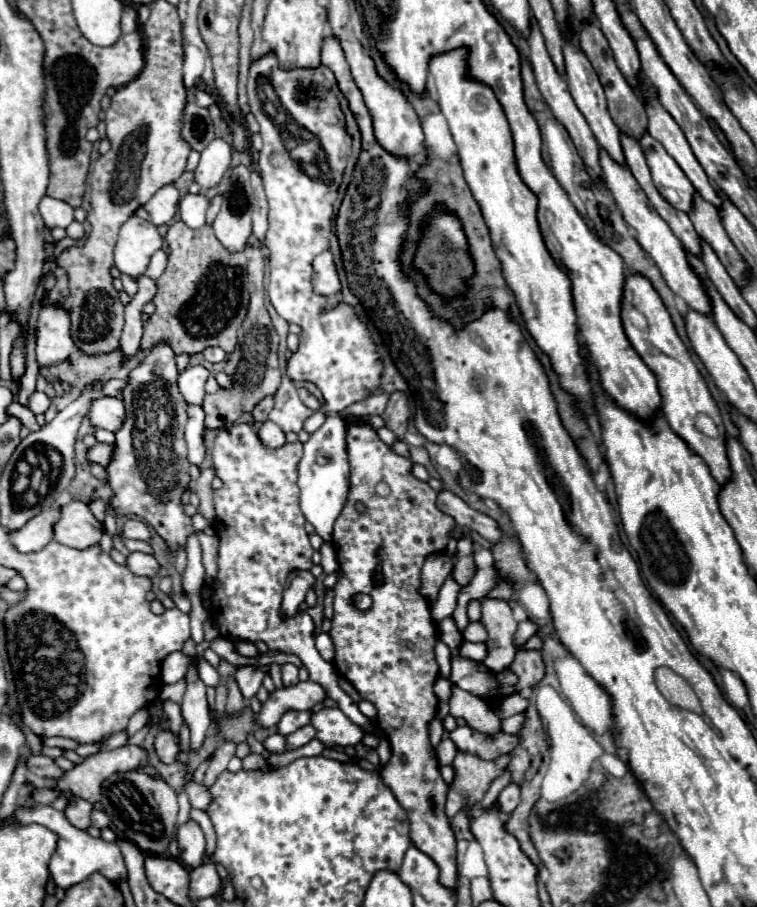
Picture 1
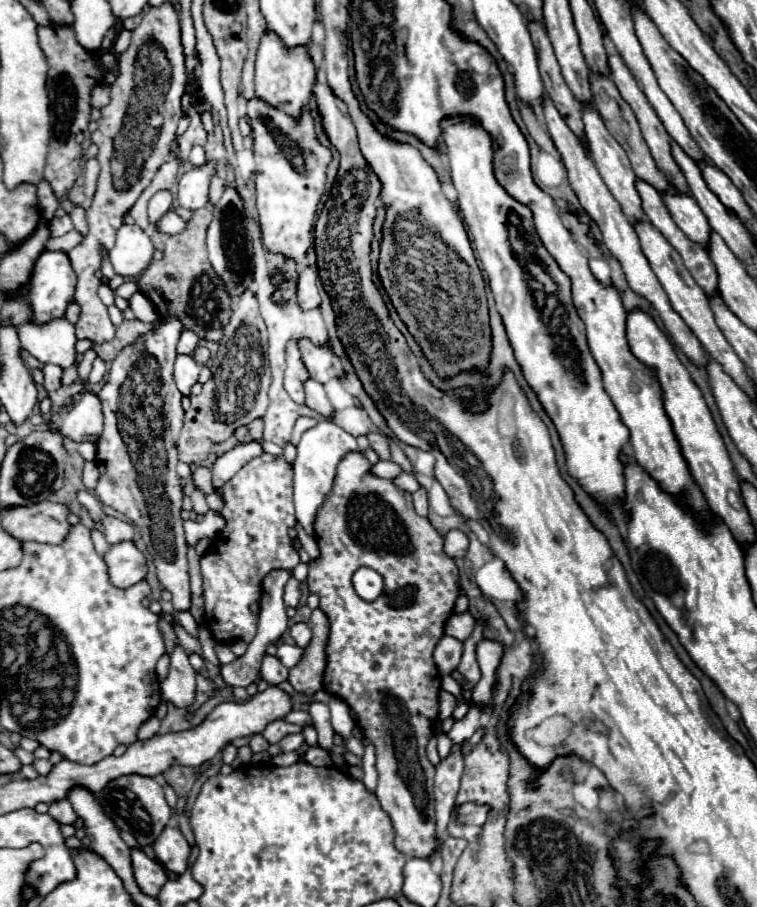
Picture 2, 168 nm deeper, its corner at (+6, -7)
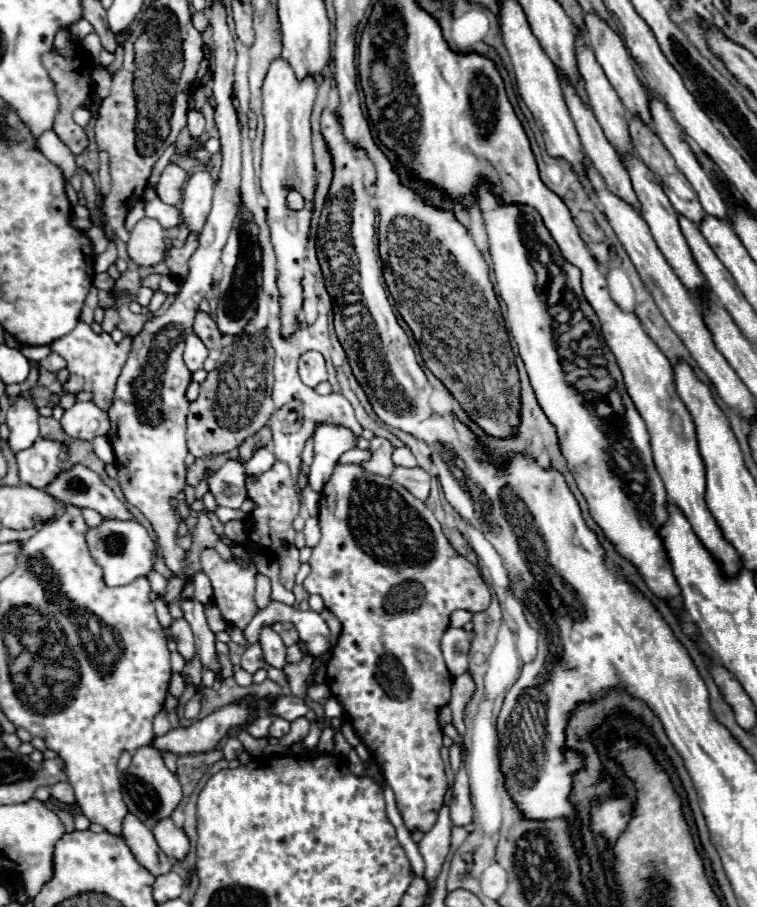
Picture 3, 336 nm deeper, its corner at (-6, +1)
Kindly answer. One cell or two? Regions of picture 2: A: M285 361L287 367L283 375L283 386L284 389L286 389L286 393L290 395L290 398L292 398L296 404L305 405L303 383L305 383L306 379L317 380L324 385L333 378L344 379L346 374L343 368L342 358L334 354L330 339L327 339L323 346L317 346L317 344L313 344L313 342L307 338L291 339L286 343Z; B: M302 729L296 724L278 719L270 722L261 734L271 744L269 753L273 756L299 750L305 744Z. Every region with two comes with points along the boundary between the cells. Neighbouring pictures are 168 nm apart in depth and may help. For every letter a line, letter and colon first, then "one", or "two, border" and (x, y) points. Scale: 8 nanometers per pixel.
A: two, border (299, 339), (297, 345), (300, 358), (309, 378)
B: two, border (301, 733), (290, 733), (271, 745)

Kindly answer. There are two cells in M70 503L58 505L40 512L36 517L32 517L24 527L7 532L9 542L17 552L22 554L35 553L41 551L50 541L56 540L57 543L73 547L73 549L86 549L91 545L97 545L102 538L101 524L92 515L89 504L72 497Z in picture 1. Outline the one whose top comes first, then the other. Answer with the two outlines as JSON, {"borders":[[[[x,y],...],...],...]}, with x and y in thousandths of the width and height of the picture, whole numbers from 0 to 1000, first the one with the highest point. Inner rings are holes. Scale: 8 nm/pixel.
{"borders":[[[[99,548],[91,551],[95,552],[87,557],[77,557],[77,571],[70,576],[71,595],[96,605],[114,605],[131,600],[133,578],[122,568],[118,556]]],[[[77,558],[66,560],[42,570],[32,581],[9,587],[13,600],[29,611],[54,607],[71,595],[70,576],[75,574],[77,567]]]]}

